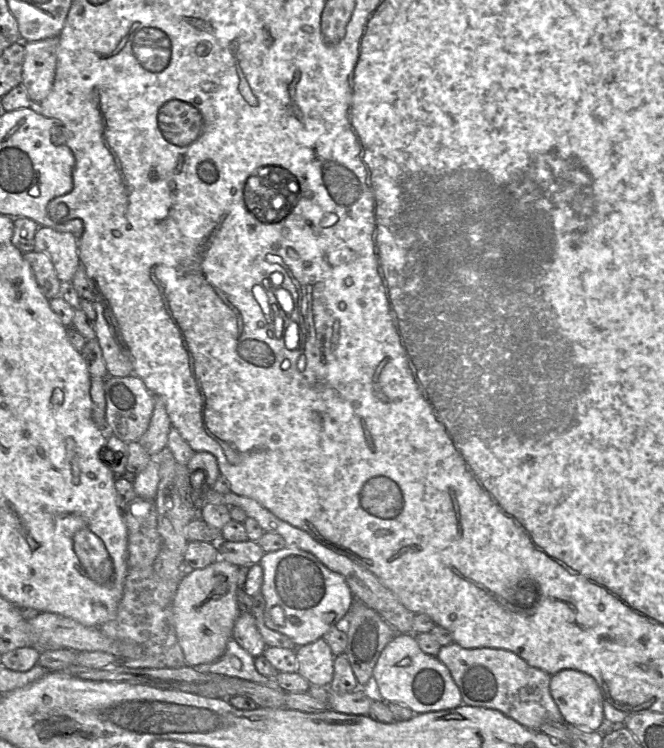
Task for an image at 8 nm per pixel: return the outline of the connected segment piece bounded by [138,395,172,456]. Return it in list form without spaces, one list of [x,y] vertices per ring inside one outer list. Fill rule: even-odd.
[[[154,395],[154,409],[147,431],[138,441],[150,456],[157,456],[168,442],[172,425],[164,401]]]

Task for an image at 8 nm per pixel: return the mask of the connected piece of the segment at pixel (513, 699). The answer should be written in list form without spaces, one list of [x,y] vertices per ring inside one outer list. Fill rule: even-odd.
[[[452,642],[449,645],[441,646],[436,657],[449,669],[460,690],[464,704],[497,710],[524,727],[535,731],[539,731],[540,726],[546,721],[564,722],[550,693],[552,676],[543,670],[530,666],[517,654],[497,648],[463,648]]]

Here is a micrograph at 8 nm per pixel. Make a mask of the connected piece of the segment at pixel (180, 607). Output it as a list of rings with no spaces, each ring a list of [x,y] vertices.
[[[218,558],[206,568],[185,570],[173,601],[173,621],[186,664],[191,667],[212,663],[225,652],[240,614],[237,603],[239,566]]]

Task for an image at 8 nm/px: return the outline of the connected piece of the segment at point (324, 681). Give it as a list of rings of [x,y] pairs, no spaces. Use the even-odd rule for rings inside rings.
[[[323,638],[297,647],[295,654],[297,672],[311,685],[330,685],[333,679],[335,655]]]

